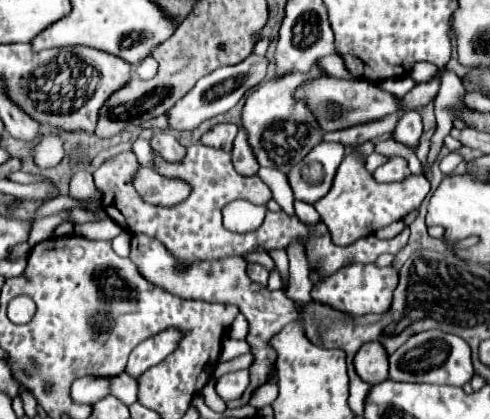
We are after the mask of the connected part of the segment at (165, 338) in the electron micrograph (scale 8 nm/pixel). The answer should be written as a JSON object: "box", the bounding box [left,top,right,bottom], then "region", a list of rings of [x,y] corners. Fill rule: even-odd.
{"box":[127,328,183,376],"region":[[[167,328],[159,334],[155,334],[155,338],[147,338],[143,342],[139,342],[139,346],[135,346],[135,350],[129,356],[127,374],[139,376],[145,370],[149,370],[151,366],[165,360],[179,346],[179,338],[183,338],[183,334],[179,330]]]}

